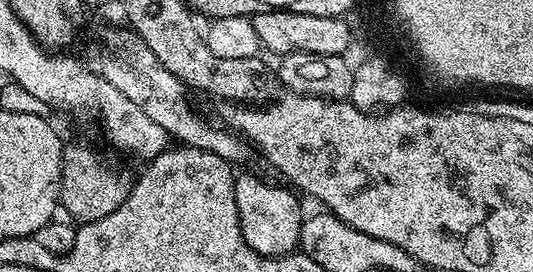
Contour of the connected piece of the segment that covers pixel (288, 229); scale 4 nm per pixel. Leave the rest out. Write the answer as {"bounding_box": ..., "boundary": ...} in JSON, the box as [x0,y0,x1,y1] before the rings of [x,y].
{"bounding_box":[234,174,306,256],"boundary":[[[242,174],[236,176],[234,202],[238,206],[242,238],[246,238],[246,246],[250,246],[250,250],[263,256],[291,256],[300,246],[300,231],[306,219],[306,212],[300,209],[301,197],[291,187],[283,187],[267,184],[260,176],[242,176]]]}

